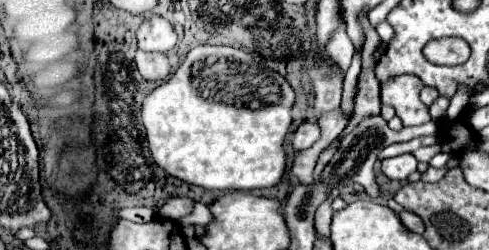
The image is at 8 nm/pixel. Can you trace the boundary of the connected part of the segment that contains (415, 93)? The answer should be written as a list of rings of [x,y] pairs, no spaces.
[[[414,75],[393,77],[387,83],[381,83],[381,103],[391,105],[405,127],[423,125],[431,121],[431,115],[429,115],[429,107],[423,105],[419,99],[421,89],[423,83]]]

